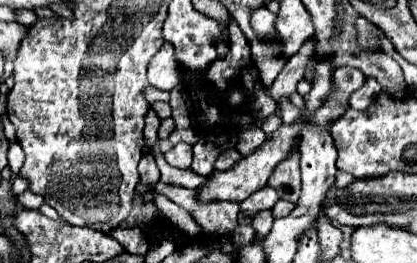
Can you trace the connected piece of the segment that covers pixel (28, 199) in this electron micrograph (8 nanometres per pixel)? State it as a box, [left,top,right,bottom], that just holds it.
[17,191,45,209]

